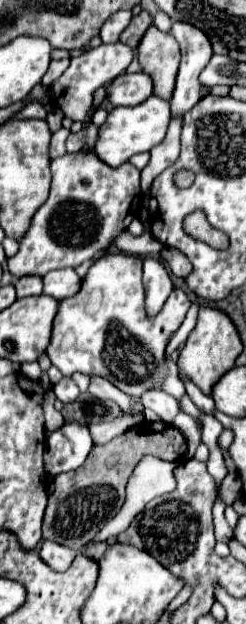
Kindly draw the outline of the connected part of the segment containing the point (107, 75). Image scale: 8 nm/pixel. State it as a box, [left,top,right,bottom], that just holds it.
[51,42,133,122]

